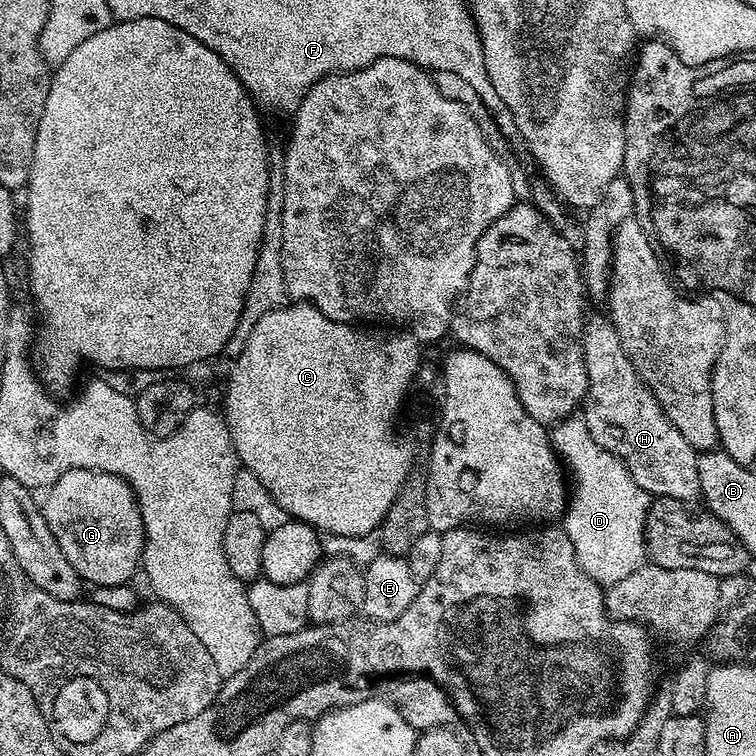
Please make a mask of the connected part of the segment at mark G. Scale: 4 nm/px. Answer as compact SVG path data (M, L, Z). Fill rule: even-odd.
M75 468L58 482L47 489L43 497L44 517L50 526L50 534L62 546L62 554L66 554L66 562L74 566L81 581L97 584L100 588L116 588L131 578L142 564L144 554L144 516L140 512L140 502L136 499L136 491L131 483L115 472L99 472L98 470L82 470Z

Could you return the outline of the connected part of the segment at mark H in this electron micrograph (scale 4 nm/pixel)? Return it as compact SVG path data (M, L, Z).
M589 319L585 323L584 361L588 395L584 397L582 418L590 438L602 450L615 454L649 497L665 496L681 502L697 499L700 496L698 453L666 418L651 390L634 370L616 327L607 319Z

